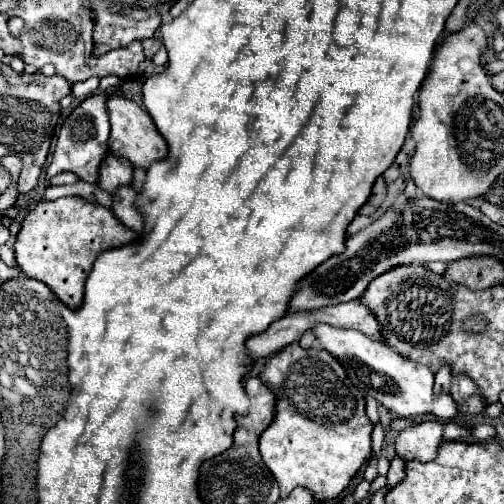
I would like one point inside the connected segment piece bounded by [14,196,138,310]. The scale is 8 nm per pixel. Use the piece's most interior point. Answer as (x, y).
(58, 241)

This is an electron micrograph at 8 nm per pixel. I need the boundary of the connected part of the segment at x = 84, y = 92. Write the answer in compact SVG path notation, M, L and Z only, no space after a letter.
M92 78L92 80L86 80L86 82L78 82L78 84L72 86L72 96L74 98L86 98L96 88L98 88L98 78Z

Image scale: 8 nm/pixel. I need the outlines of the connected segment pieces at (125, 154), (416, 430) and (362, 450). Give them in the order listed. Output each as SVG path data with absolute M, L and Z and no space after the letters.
M120 94L118 96L110 96L108 98L108 114L110 114L110 124L112 124L112 132L110 132L110 154L116 158L126 158L134 168L148 168L152 162L164 160L168 156L168 144L166 140L160 136L160 132L154 126L154 120L150 118L150 114L140 108L138 104L134 104L134 100L126 100Z
M426 420L398 434L396 454L404 460L428 462L436 458L440 442L442 442L442 422Z
M298 342L268 358L260 380L276 398L274 420L260 436L260 454L280 484L280 498L286 498L296 486L308 486L320 502L336 498L372 452L372 422L364 412L362 392L350 384L330 352L304 350Z

